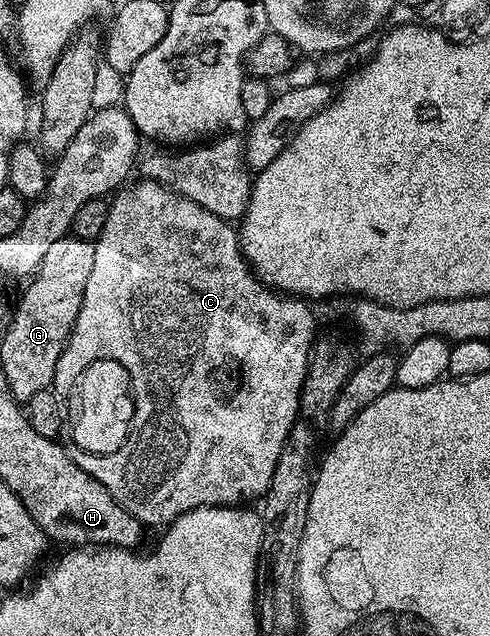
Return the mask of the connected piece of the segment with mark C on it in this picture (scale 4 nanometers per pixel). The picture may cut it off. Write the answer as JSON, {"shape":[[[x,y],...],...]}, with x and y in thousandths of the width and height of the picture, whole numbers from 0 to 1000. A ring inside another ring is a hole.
{"shape":[[[298,278],[286,283],[286,288],[269,286],[253,292],[224,314],[214,360],[206,360],[202,374],[192,377],[190,425],[182,429],[182,442],[173,442],[173,467],[165,473],[165,487],[157,492],[145,527],[116,568],[108,608],[120,618],[131,618],[129,615],[143,608],[147,613],[159,604],[171,580],[200,564],[222,563],[245,569],[261,583],[273,646],[267,675],[253,698],[220,715],[176,711],[147,693],[131,695],[129,704],[159,734],[206,756],[206,763],[222,769],[229,781],[265,810],[280,813],[294,825],[310,822],[324,832],[404,797],[467,797],[510,792],[510,785],[535,786],[537,777],[549,769],[549,756],[557,756],[565,719],[573,719],[573,706],[584,700],[610,653],[610,626],[627,591],[627,569],[635,560],[635,541],[645,538],[647,525],[643,527],[643,495],[635,491],[637,478],[616,469],[571,461],[559,451],[547,451],[496,406],[486,362],[465,346],[427,335],[427,329],[402,322],[398,316],[386,316],[376,307],[363,307],[335,288],[320,288]]]}

